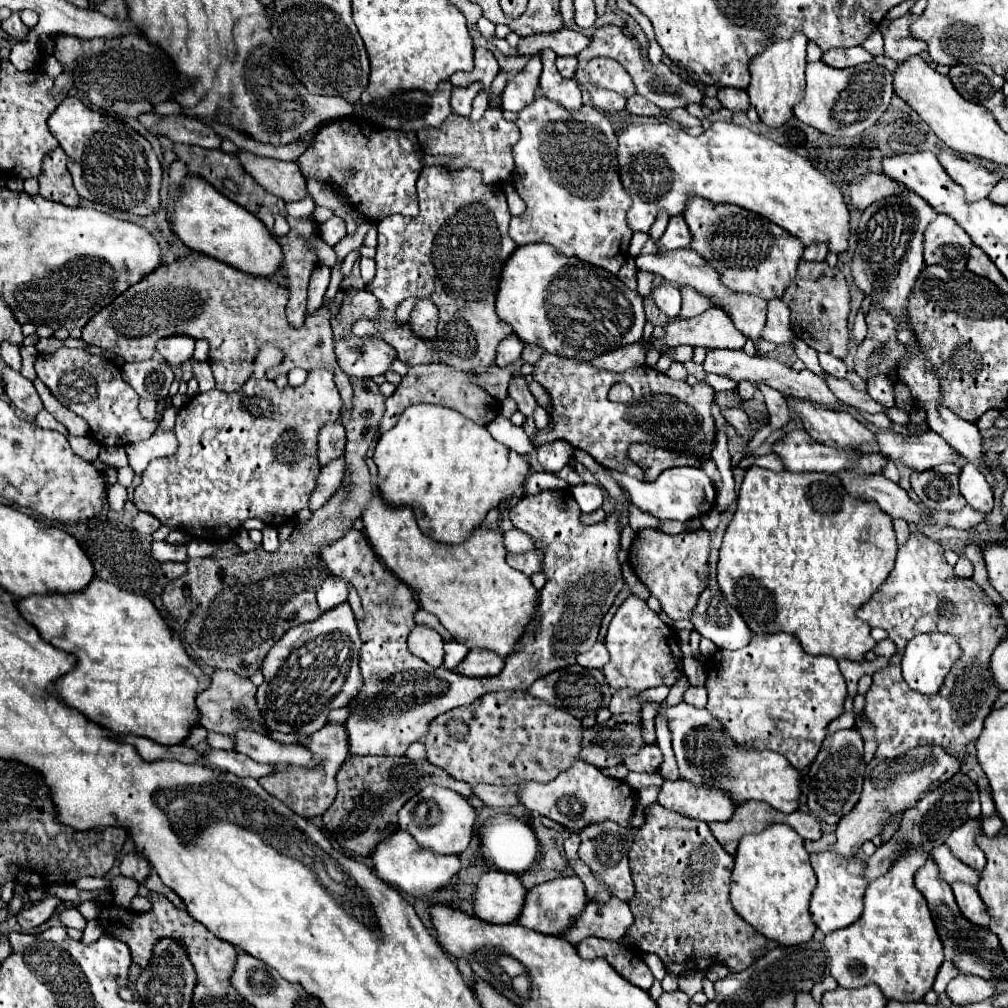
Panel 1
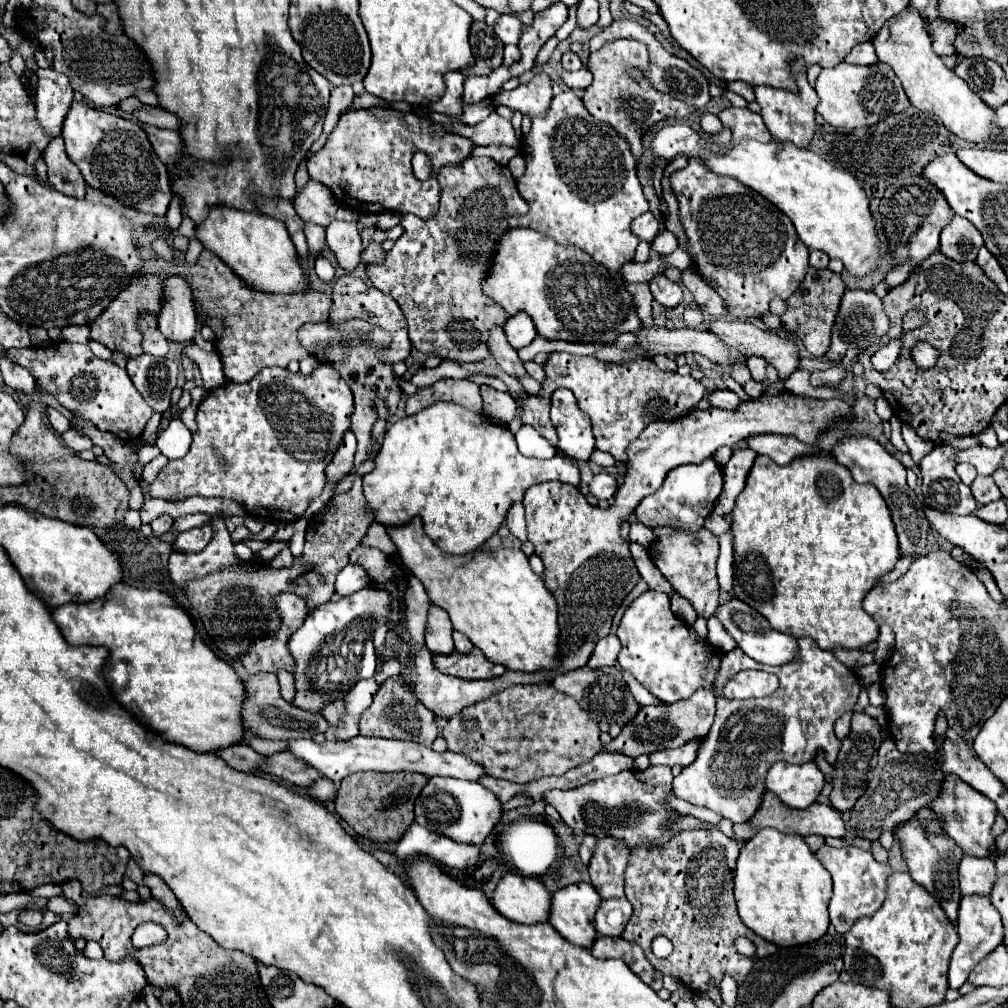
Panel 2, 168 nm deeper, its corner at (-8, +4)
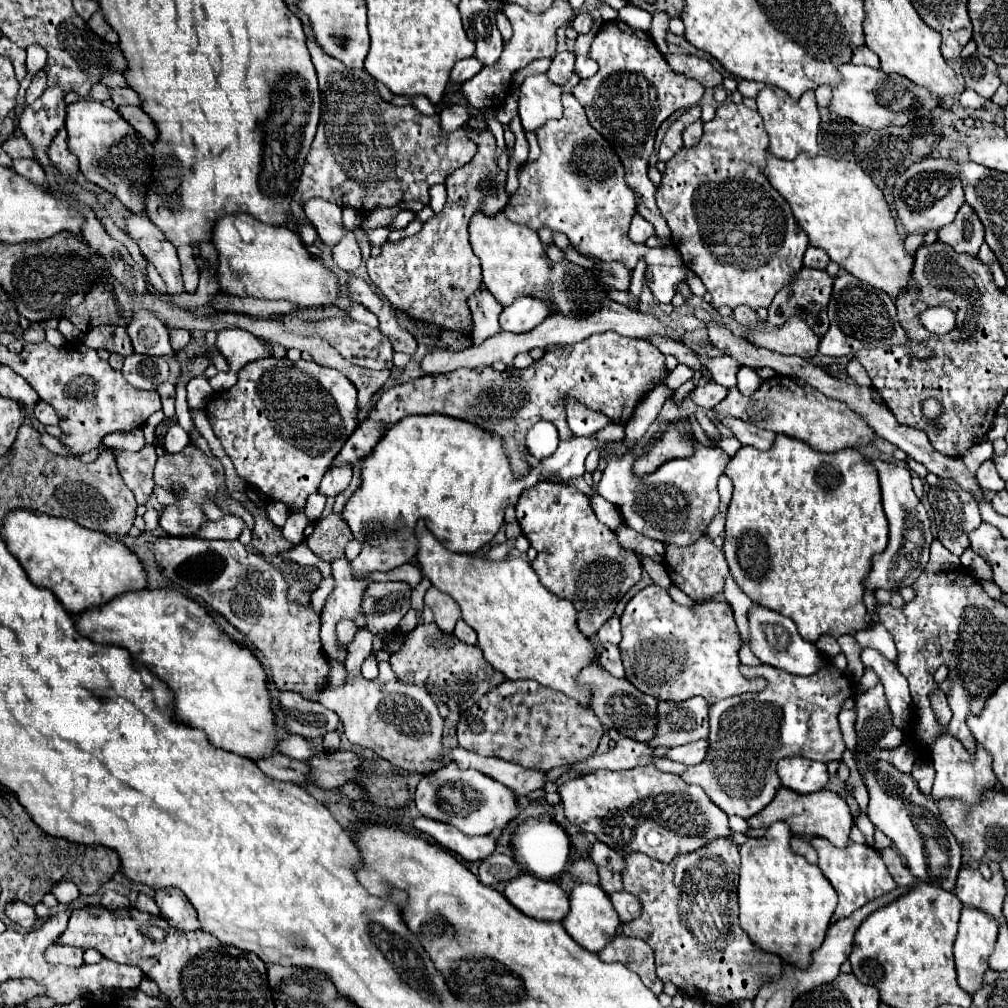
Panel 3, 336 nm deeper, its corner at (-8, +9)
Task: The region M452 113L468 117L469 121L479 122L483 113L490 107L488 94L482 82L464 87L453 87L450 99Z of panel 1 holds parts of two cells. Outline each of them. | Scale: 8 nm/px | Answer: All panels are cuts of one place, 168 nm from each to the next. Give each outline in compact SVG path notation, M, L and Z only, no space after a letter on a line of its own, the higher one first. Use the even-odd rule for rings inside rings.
M475 82L464 87L453 87L450 104L452 113L468 117L472 109L472 103L478 92L482 92L482 82Z
M482 89L482 92L478 92L478 96L473 100L471 112L468 114L469 121L479 122L481 117L483 117L483 113L485 113L489 107L490 101L488 94Z

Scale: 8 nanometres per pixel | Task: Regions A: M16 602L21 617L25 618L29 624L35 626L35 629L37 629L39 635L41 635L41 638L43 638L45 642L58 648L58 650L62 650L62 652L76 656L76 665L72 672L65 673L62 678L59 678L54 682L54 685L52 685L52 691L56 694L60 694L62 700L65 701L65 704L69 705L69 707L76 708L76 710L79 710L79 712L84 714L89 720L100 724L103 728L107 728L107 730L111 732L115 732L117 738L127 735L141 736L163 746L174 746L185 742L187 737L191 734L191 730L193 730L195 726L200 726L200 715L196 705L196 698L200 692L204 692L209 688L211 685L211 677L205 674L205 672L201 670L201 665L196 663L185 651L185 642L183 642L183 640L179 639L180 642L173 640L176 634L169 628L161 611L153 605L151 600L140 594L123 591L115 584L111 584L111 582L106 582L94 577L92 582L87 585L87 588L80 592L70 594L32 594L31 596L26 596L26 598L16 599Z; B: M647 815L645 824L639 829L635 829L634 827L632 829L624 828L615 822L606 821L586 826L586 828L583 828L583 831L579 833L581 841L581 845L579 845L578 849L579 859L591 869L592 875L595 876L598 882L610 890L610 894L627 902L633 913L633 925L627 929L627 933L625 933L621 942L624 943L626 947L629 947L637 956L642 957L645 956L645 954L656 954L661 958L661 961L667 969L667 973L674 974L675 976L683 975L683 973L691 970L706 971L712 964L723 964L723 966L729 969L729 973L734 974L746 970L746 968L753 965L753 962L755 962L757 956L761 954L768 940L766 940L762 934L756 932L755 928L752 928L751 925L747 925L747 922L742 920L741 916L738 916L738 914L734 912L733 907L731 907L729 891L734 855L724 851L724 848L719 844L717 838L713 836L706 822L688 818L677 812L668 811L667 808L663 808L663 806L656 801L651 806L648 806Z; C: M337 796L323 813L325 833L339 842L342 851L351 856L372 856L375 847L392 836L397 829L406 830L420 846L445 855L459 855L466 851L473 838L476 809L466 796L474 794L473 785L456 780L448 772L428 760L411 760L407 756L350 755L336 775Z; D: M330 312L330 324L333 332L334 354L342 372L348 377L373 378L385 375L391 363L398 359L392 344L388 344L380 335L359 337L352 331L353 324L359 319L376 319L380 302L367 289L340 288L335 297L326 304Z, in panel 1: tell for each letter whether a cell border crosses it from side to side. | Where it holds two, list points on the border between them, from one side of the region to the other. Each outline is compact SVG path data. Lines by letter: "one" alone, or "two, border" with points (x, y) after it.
A: one
B: two, border (637, 829), (632, 837), (627, 855), (633, 886), (632, 895), (627, 901)
C: two, border (465, 797), (442, 784), (429, 783), (397, 812), (397, 825), (399, 828)
D: one

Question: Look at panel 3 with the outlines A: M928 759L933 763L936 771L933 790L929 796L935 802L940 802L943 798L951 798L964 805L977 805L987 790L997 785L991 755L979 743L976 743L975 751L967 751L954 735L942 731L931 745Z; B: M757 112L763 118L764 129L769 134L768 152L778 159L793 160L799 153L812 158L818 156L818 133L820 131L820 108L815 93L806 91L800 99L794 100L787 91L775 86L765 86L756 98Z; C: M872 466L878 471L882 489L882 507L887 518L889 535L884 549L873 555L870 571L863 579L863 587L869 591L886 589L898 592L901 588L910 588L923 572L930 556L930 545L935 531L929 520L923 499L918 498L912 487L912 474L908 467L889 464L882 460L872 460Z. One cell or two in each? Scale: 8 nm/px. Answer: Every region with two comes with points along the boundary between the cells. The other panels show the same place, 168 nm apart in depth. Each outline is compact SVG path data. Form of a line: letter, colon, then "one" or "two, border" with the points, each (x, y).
A: one
B: one
C: one

